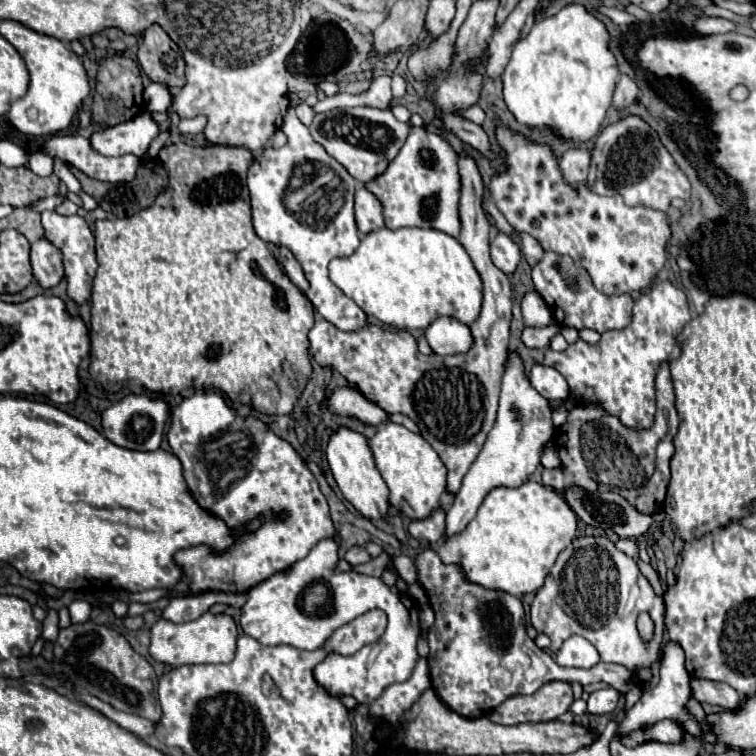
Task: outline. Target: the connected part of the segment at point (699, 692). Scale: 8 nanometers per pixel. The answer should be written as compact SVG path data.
M691 679L691 693L701 703L719 705L727 711L737 711L743 707L745 697L739 695L731 685L727 683L715 683L715 681L699 681Z

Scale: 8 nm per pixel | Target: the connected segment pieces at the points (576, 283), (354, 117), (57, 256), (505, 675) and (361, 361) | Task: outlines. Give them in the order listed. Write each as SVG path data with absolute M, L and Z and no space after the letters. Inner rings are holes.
M545 251L543 259L531 269L531 277L535 291L545 299L549 311L561 327L573 327L577 331L595 329L599 333L605 333L613 329L625 329L631 323L633 297L629 293L605 295L597 291L589 273L579 267L569 255Z
M343 107L315 115L309 131L315 143L319 143L333 159L337 159L357 181L365 183L377 177L377 173L385 171L385 165L405 143L409 125L397 121L389 109Z
M41 237L31 245L31 265L35 279L45 289L55 287L65 275L63 253L47 237Z
M431 547L423 549L415 557L415 567L417 567L419 583L427 591L429 603L431 603L431 607L435 611L435 623L429 629L429 649L431 651L429 651L429 657L427 657L429 675L431 675L431 687L437 693L437 697L449 709L453 709L455 713L459 713L463 717L483 717L491 709L495 709L497 705L501 705L505 699L509 699L513 695L533 695L545 681L567 681L567 683L581 683L581 685L605 681L605 683L609 683L611 687L615 687L621 693L625 693L633 685L635 677L629 677L629 671L623 665L597 663L591 669L559 667L527 635L527 631L525 631L525 613L523 613L523 605L521 605L519 597L503 593L503 591L491 591L491 589L485 589L481 585L473 585L473 583L465 581L465 575L461 573L461 569L457 569L455 565L443 565L441 559L437 557L435 549L431 549ZM533 657L541 659L541 663L547 667L547 675L539 677L535 681L531 681L525 675L527 669L531 669L531 659Z
M467 151L459 153L459 175L461 233L457 239L473 259L475 269L483 279L481 315L471 325L473 347L461 355L439 357L433 353L425 357L419 353L417 341L407 331L387 331L383 327L369 325L361 331L343 333L321 315L315 315L315 325L309 331L309 355L315 363L343 375L351 387L359 389L369 401L389 415L403 413L419 427L423 439L431 443L449 471L449 493L459 491L465 473L477 459L489 431L495 425L513 305L511 281L489 257L489 221L483 211L485 185L475 159Z

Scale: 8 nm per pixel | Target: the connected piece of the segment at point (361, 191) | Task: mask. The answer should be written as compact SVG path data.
M359 185L355 193L355 221L357 221L357 229L363 235L383 227L381 205L363 185Z

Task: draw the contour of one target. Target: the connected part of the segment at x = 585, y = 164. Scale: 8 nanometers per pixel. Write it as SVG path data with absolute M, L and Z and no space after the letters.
M569 149L559 161L563 181L571 187L579 187L581 181L585 181L587 169L589 169L589 151L583 149Z

